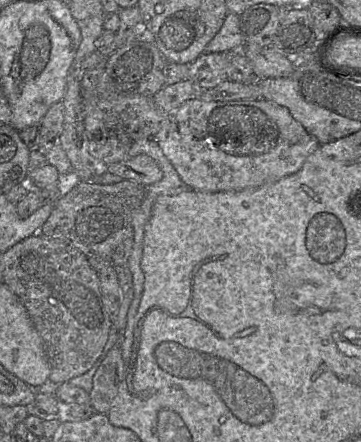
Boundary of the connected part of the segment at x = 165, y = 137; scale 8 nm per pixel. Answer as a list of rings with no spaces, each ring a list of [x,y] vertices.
[[[192,98],[184,102],[173,112],[164,116],[162,125],[156,134],[156,138],[164,155],[171,162],[182,181],[192,189],[201,192],[241,191],[244,189],[258,188],[265,184],[276,182],[286,176],[298,172],[302,168],[307,157],[320,146],[316,137],[309,134],[304,126],[293,118],[286,107],[265,99],[218,102],[203,101],[199,98]]]

